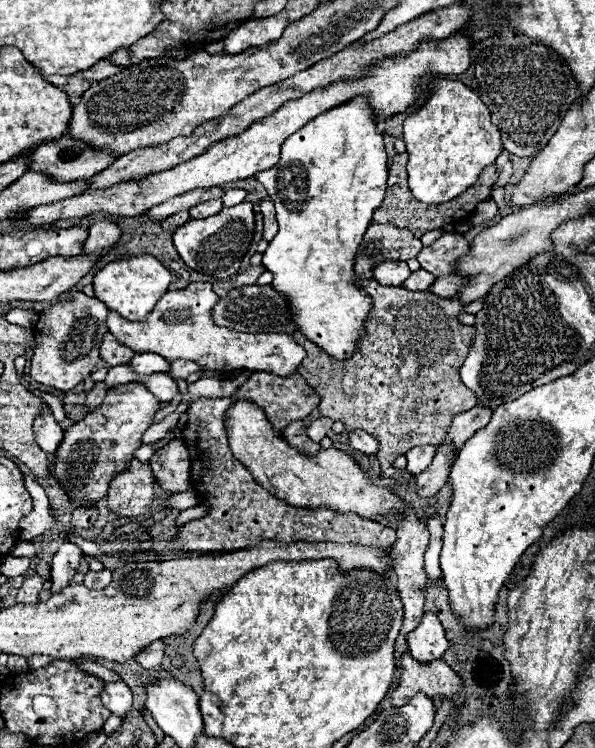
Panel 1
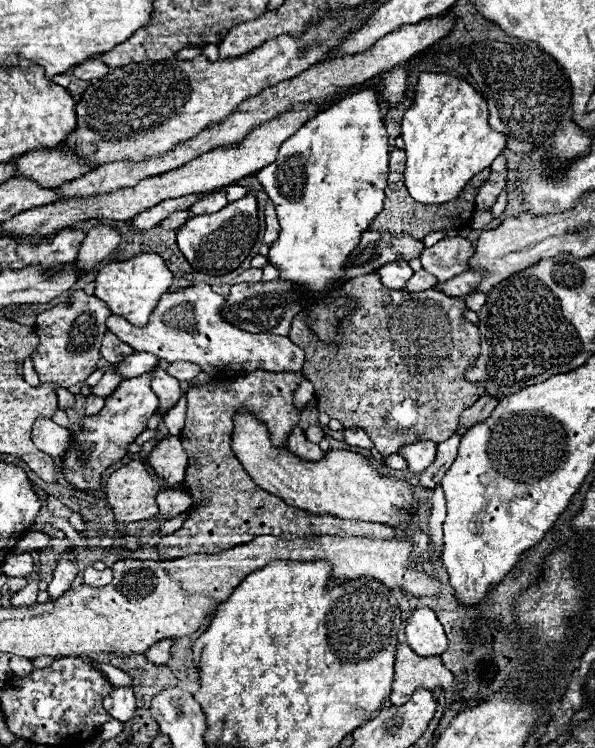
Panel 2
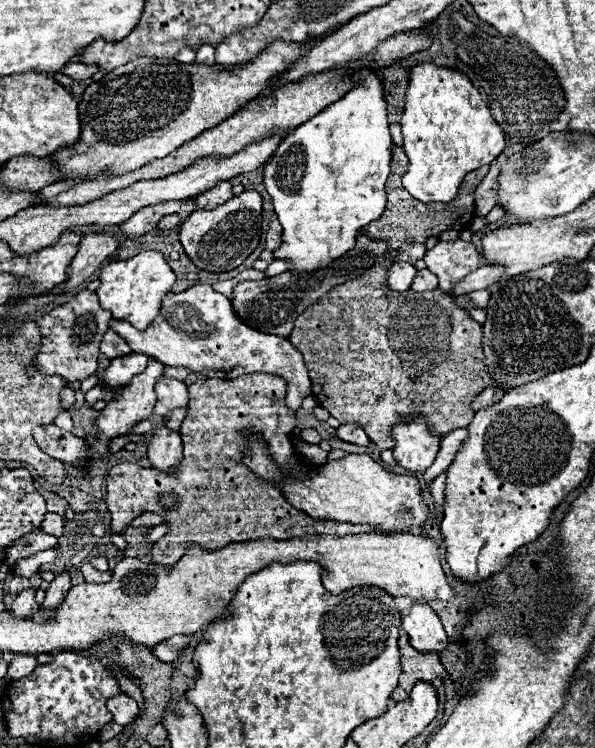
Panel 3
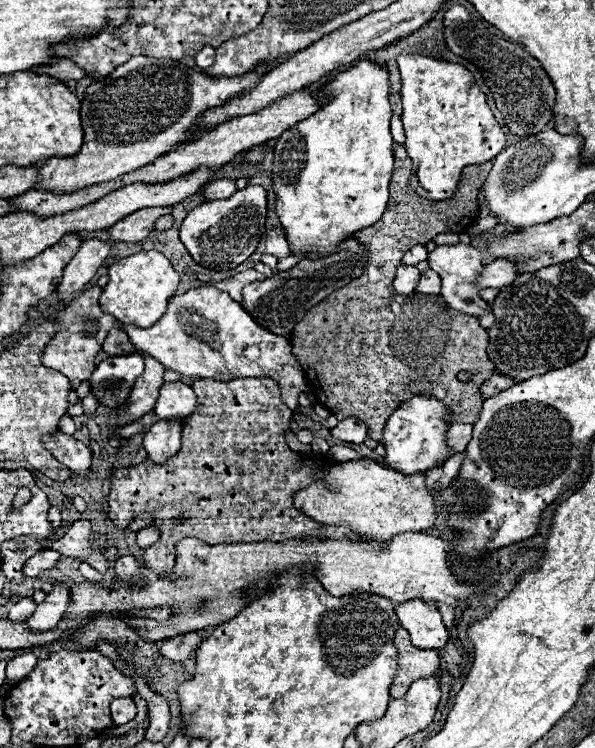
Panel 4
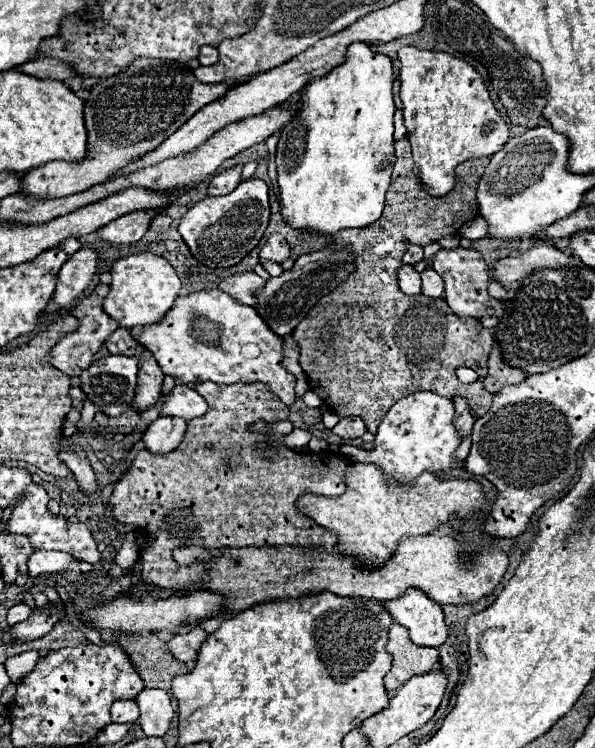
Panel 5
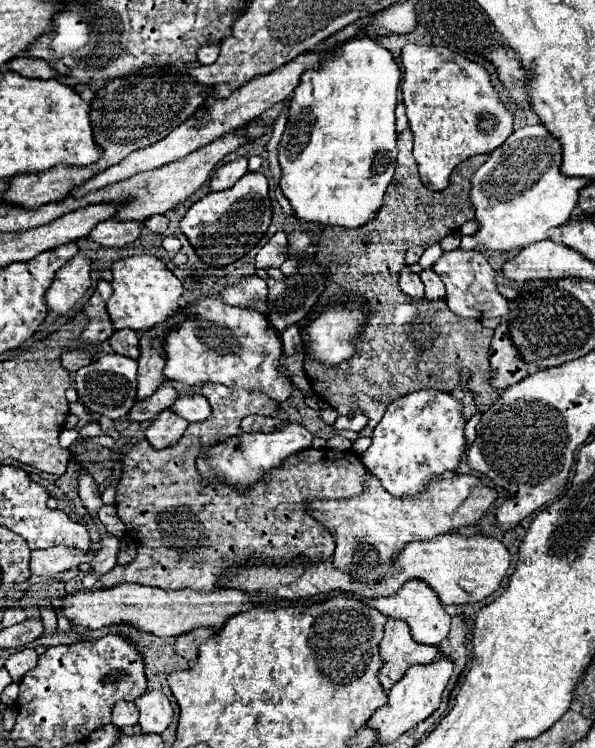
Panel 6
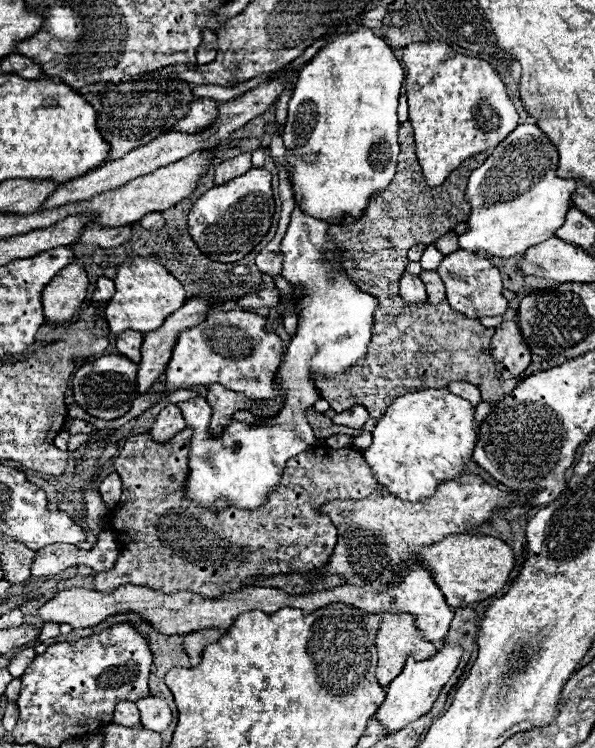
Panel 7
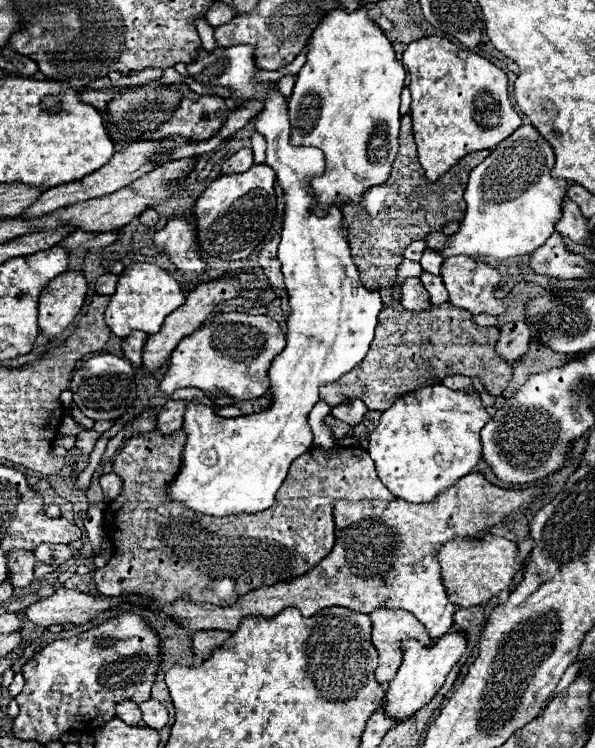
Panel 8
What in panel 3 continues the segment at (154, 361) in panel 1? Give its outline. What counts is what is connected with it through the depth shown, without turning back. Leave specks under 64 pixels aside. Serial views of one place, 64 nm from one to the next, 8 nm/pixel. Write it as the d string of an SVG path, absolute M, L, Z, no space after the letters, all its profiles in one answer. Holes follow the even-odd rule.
M132 354L110 360L110 364L98 376L98 382L104 384L104 388L108 388L108 394L120 394L122 388L126 388L128 382L132 380L132 376L144 372L148 360L150 358L144 354Z

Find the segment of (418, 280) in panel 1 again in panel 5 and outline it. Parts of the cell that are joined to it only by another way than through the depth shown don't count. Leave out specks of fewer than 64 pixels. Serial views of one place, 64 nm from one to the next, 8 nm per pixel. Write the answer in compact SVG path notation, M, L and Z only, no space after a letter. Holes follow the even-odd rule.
M426 268L420 276L422 276L422 294L424 296L430 296L430 298L444 296L444 280L432 268Z

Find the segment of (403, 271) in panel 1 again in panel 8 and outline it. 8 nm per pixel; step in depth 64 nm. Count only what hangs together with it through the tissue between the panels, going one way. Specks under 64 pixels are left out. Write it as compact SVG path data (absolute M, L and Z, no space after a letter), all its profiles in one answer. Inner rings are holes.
M408 278L402 284L402 306L410 312L422 312L432 306L430 296L428 296L426 288L422 286L420 278Z

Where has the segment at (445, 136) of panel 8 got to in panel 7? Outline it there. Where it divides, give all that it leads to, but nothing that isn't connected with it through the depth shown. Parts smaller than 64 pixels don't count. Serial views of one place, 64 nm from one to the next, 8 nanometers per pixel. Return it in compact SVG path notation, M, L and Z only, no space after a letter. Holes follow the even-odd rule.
M438 40L408 44L402 60L406 66L406 96L416 138L416 156L422 166L424 180L430 186L442 184L452 168L460 166L468 156L496 148L496 144L500 144L518 126L518 114L508 98L506 84L502 82L500 72L496 72L486 60L458 54L448 44Z

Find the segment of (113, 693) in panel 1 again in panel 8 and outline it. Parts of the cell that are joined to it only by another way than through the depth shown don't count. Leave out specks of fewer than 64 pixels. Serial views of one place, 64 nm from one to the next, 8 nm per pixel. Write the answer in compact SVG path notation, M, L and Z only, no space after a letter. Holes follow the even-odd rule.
M132 700L120 702L120 704L116 706L116 716L118 716L120 720L124 720L126 724L132 724L132 726L138 726L138 724L142 722L142 712L140 712L138 704L132 702Z

